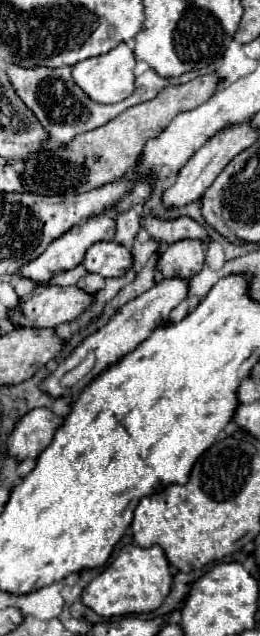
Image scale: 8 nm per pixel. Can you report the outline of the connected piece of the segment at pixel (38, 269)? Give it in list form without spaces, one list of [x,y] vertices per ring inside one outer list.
[[[99,214],[99,216],[93,216],[93,218],[87,218],[83,220],[81,224],[73,226],[69,232],[65,232],[63,236],[59,236],[55,242],[51,242],[51,246],[35,260],[35,262],[29,262],[27,266],[21,268],[21,276],[25,278],[31,278],[35,282],[47,282],[53,274],[57,272],[63,272],[63,270],[71,270],[75,266],[79,266],[85,258],[85,252],[91,244],[95,242],[103,242],[103,240],[113,240],[115,236],[115,220],[107,214]]]

